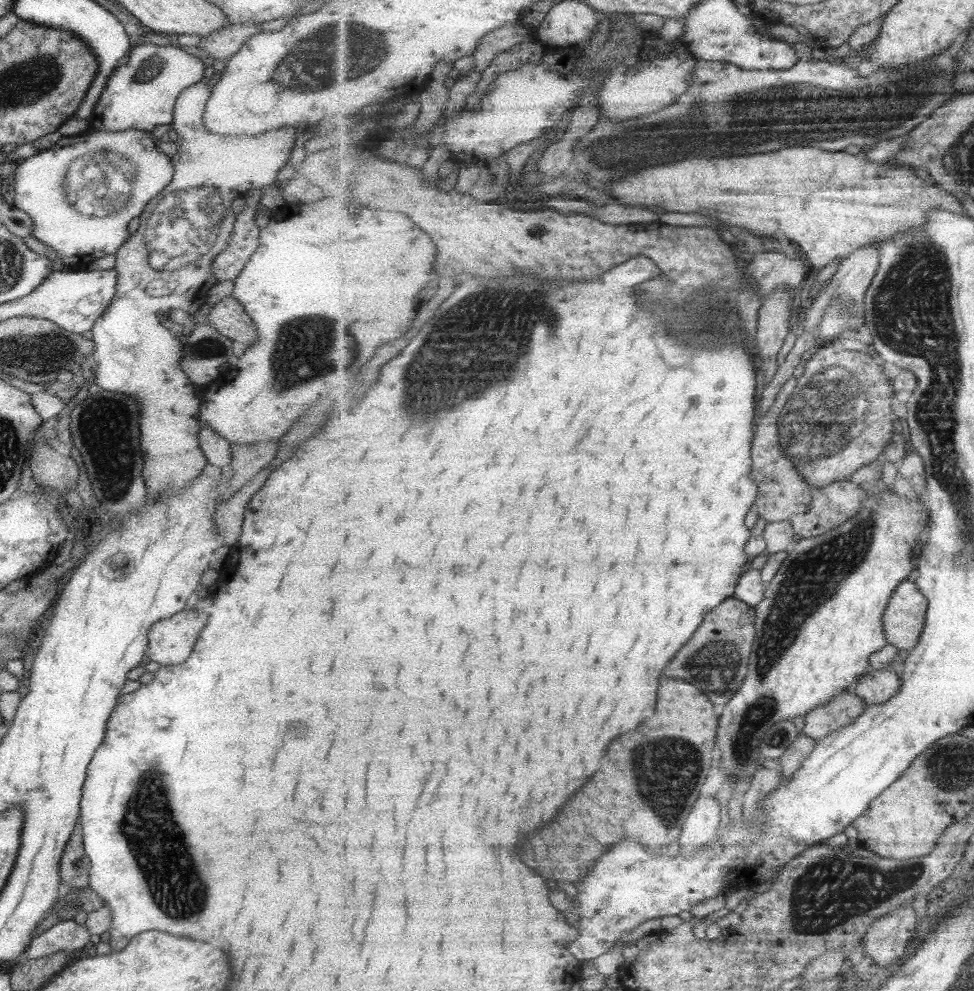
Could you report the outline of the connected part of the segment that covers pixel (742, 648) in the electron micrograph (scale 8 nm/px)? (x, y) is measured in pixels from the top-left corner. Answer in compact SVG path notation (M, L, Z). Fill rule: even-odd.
M729 597L711 612L703 625L691 637L687 646L675 656L675 662L667 666L665 676L669 678L683 678L685 682L695 682L715 702L717 706L727 704L735 692L743 686L748 669L754 642L757 637L755 622L757 613L754 607L737 597ZM733 658L737 662L733 664Z

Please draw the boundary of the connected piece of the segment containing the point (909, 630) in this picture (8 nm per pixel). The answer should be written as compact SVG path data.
M914 578L903 581L883 615L887 642L901 650L913 650L923 635L929 606Z

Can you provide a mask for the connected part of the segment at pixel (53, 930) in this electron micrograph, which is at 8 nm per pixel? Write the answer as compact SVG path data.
M73 919L60 921L32 938L23 952L22 958L35 960L51 956L56 952L75 958L89 940L89 931L84 925L77 925Z

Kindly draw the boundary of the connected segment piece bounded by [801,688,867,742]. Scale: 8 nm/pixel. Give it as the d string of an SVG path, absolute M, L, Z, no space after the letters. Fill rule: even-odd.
M848 688L825 706L819 706L805 716L804 728L801 730L807 736L822 740L840 728L855 722L865 712L867 704L854 691Z

